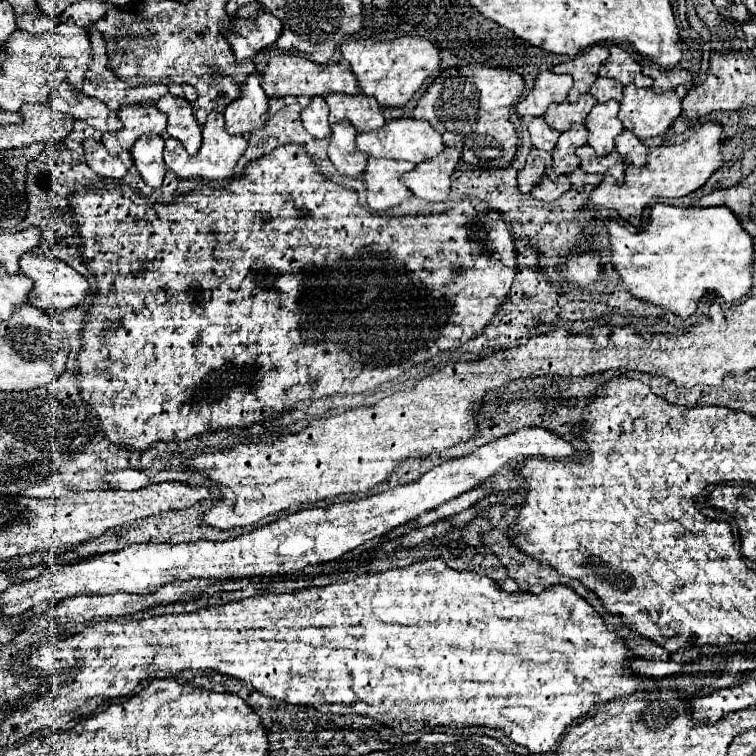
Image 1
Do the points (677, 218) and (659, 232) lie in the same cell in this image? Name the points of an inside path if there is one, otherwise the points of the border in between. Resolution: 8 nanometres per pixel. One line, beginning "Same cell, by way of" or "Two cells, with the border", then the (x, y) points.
Same cell, by way of (672, 231)

